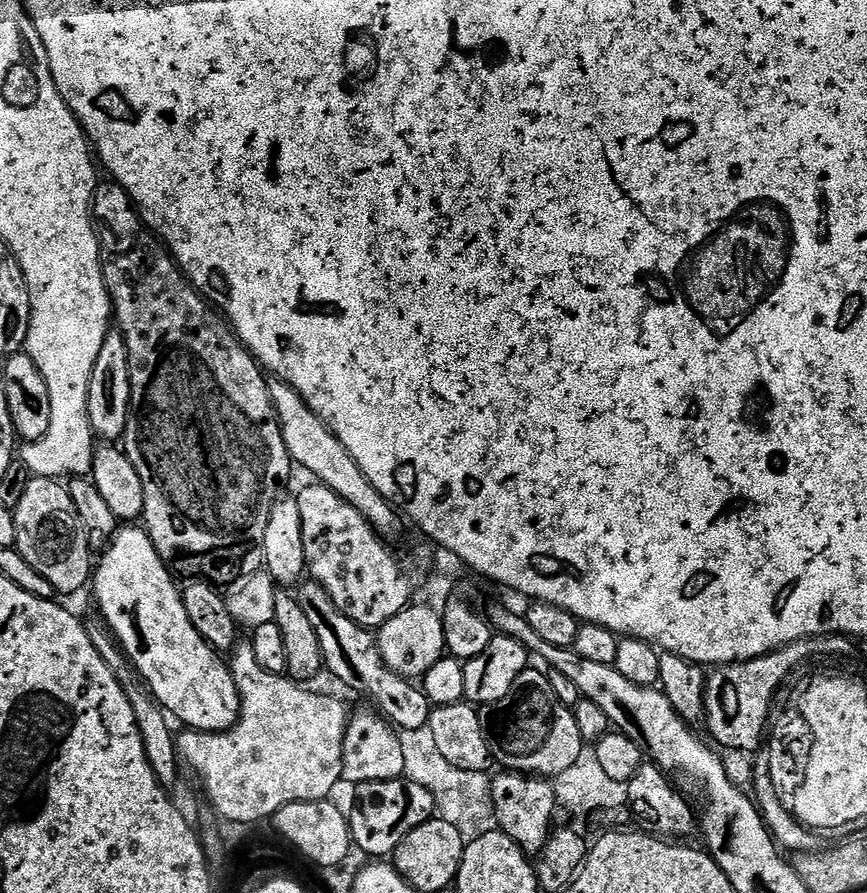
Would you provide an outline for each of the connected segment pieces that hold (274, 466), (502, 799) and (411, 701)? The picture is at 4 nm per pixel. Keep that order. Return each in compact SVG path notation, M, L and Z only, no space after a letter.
M115 182L107 183L97 183L96 192L92 195L92 227L96 230L96 237L100 239L100 265L104 275L104 285L108 287L108 297L112 300L114 320L115 323L120 323L117 324L118 330L123 334L128 347L132 401L126 430L122 437L122 447L124 453L130 458L134 470L138 470L138 478L142 478L144 495L142 524L164 563L175 569L177 573L185 572L193 581L213 586L232 583L235 585L264 568L266 522L270 522L272 505L281 495L280 484L286 483L288 475L294 471L292 459L286 450L286 442L282 438L280 419L276 416L272 395L268 393L269 381L251 352L236 337L227 319L193 288L187 276L181 272L179 264L173 260L164 241L140 219L140 213L136 211L124 187Z
M507 770L499 774L501 776L497 780L493 779L490 784L490 808L496 811L499 831L512 838L527 857L534 858L545 848L553 827L552 815L558 811L553 781Z
M301 583L298 599L302 610L306 610L306 618L310 618L310 626L314 626L314 634L318 634L318 646L322 646L322 658L327 671L332 671L346 687L353 688L356 692L365 692L389 716L385 717L403 733L427 727L433 704L428 701L423 690L412 685L415 683L411 679L400 676L386 666L377 637L369 629L346 618L346 614L342 614L342 610L334 606L320 584Z

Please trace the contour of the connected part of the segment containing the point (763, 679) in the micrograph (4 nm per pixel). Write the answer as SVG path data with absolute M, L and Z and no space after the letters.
M818 636L811 640L796 640L793 644L753 660L719 665L713 671L716 673L707 677L704 686L706 729L709 734L721 744L721 749L752 752L759 744L761 747L766 736L770 709L780 692L780 684L800 664L801 655L806 651L817 651L825 654L832 652L843 657L847 653L848 644L849 641L844 638Z

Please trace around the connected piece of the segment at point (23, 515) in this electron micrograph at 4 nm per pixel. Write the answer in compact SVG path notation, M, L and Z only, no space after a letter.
M32 478L29 481L12 513L16 527L15 549L61 597L80 592L87 584L89 587L93 579L94 556L92 560L88 534L80 524L74 502L59 479Z

